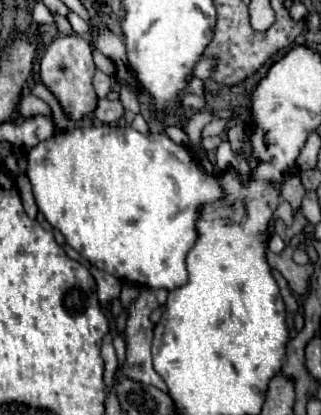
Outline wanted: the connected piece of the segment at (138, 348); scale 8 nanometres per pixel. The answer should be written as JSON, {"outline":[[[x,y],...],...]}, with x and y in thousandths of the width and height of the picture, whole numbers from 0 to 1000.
{"outline":[[[442,694],[430,723],[411,733],[405,757],[399,757],[399,781],[393,781],[393,867],[380,877],[380,906],[442,920],[442,925],[474,925],[486,935],[505,935],[517,945],[511,916],[486,901],[474,887],[474,795],[480,781],[467,776],[467,752],[498,737],[486,718],[517,718],[517,699],[474,699],[474,694]]]}

